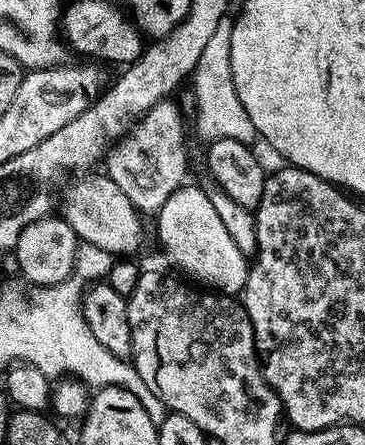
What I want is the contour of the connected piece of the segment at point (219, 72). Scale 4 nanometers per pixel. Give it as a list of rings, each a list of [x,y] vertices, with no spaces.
[[[226,17],[223,21],[219,21],[214,36],[207,41],[202,56],[196,62],[191,84],[193,83],[197,109],[197,131],[207,143],[215,140],[235,140],[251,145],[255,143],[257,134],[251,117],[243,109],[243,103],[239,101],[239,95],[235,93],[234,78],[231,77],[231,33],[233,32],[232,18]]]

